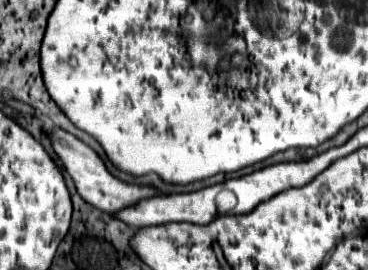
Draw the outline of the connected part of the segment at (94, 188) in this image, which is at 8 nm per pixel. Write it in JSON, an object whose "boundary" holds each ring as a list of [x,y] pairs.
{"boundary":[[[52,129],[52,147],[56,151],[56,155],[62,159],[66,171],[70,173],[70,177],[74,179],[74,185],[76,185],[76,191],[80,193],[80,197],[98,207],[100,211],[106,211],[106,213],[118,213],[126,207],[132,207],[136,203],[140,203],[142,199],[148,199],[150,195],[156,197],[156,195],[162,195],[156,187],[150,187],[150,185],[136,185],[136,183],[124,183],[120,181],[118,177],[114,177],[104,161],[100,159],[100,155],[88,147],[86,143],[82,143],[80,139],[76,139],[74,135],[62,131],[62,129]]]}

